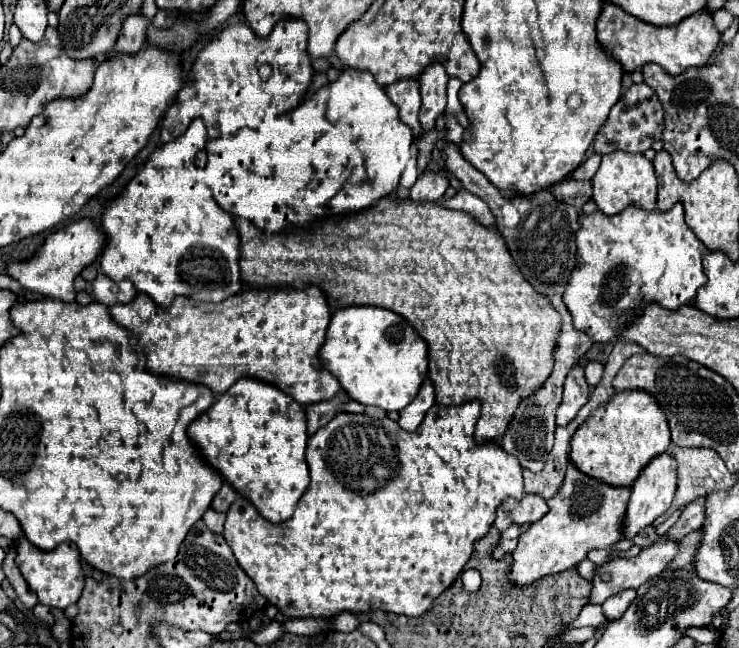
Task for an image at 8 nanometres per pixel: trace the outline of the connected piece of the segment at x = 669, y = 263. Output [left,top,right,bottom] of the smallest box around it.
[562,204,706,344]

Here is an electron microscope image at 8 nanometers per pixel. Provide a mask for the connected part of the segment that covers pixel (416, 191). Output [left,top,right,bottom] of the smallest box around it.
[410,170,448,202]

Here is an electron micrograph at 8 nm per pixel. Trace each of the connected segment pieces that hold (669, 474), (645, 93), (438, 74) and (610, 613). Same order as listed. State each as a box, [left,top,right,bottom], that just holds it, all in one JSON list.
[[622,454,676,538],[594,82,664,156],[418,64,448,132],[602,590,636,620]]

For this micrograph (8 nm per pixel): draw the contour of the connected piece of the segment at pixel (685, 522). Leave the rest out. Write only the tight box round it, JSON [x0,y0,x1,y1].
[664,498,706,540]

